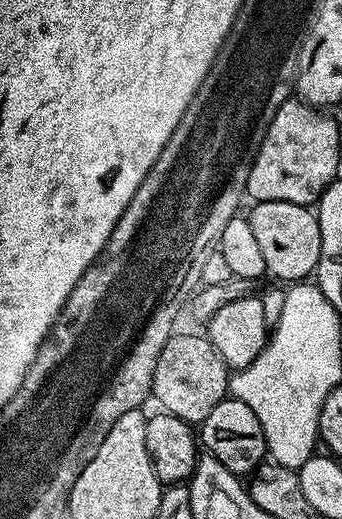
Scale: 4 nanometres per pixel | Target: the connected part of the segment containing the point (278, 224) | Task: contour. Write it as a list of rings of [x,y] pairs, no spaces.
[[[258,201],[252,207],[247,216],[263,254],[266,274],[278,277],[281,283],[301,283],[312,278],[322,254],[322,235],[314,210],[308,205],[278,201]]]

